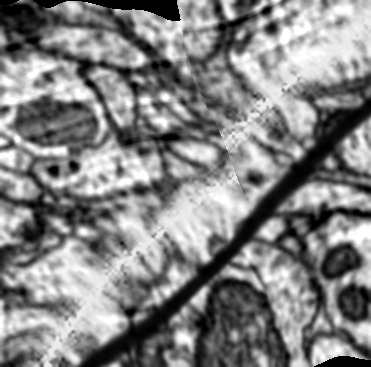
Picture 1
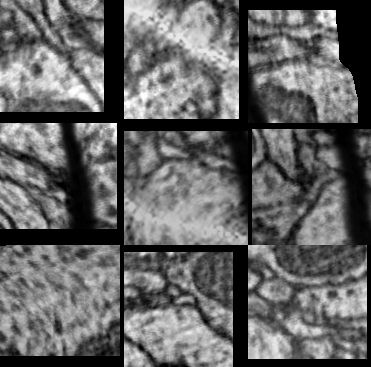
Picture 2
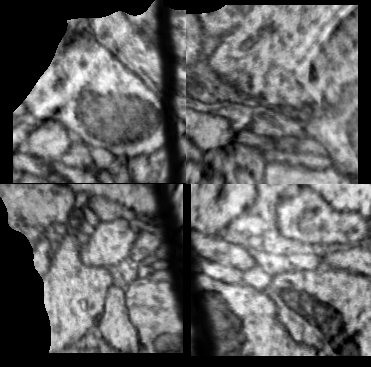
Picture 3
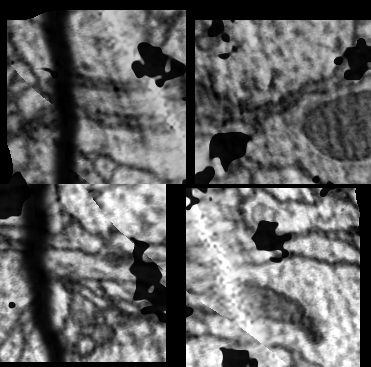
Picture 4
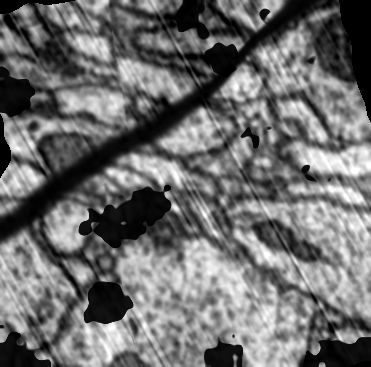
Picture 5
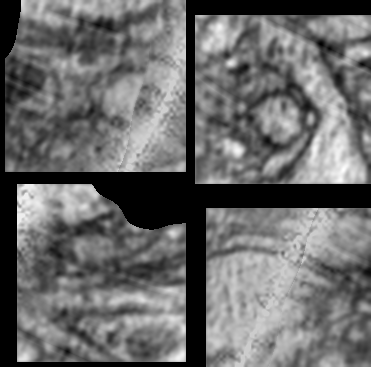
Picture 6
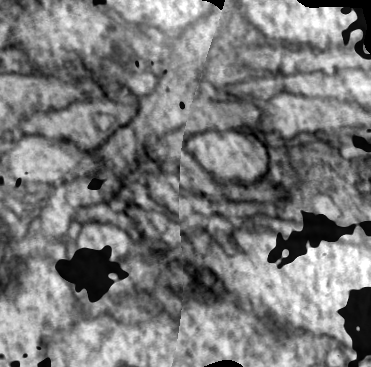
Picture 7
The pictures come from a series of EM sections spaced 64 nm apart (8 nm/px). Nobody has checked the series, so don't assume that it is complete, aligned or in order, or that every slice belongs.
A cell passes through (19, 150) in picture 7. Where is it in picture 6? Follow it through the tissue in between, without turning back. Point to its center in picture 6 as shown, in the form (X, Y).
(349, 22)

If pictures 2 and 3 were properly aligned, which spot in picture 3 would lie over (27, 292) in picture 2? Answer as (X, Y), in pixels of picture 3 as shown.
(289, 43)

